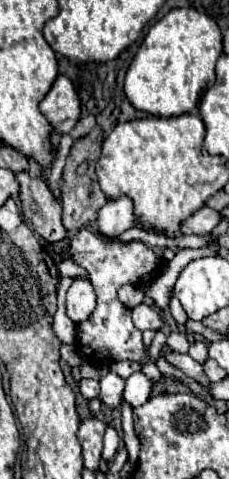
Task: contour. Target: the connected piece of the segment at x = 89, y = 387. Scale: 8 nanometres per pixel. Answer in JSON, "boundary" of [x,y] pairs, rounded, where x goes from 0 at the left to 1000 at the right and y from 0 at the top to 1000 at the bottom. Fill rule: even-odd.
{"boundary":[[[354,793],[345,814],[354,814],[354,823],[362,823],[380,835],[432,831],[432,797],[424,797],[424,793]]]}

